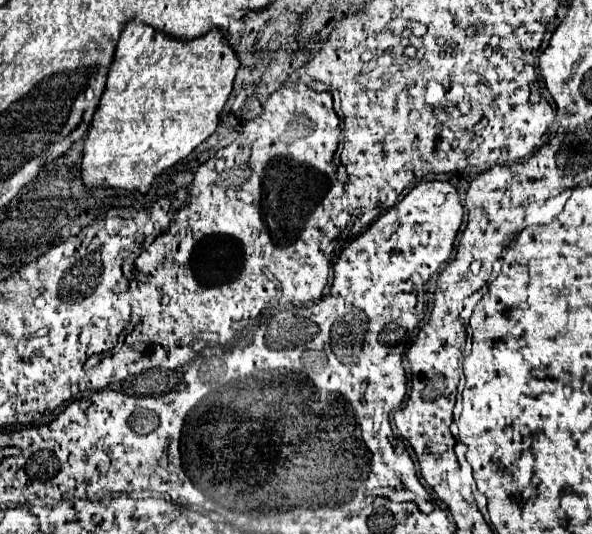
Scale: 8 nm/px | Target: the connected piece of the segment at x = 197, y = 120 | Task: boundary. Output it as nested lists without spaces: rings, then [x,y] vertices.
[[[135,20],[120,34],[106,89],[84,141],[82,179],[88,187],[108,185],[146,193],[154,175],[188,157],[216,131],[218,115],[240,69],[228,35],[218,27],[196,39],[176,39],[162,31],[154,34],[151,26]]]

